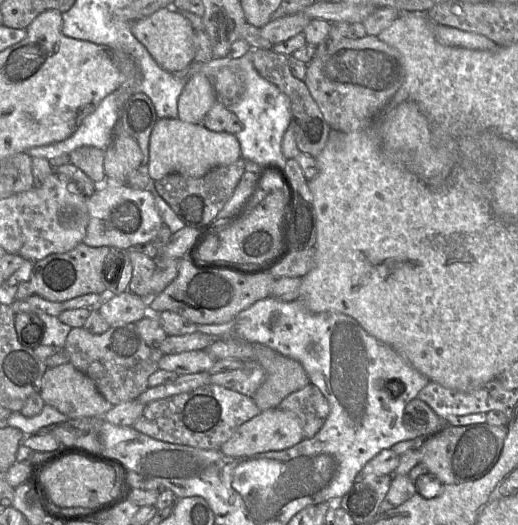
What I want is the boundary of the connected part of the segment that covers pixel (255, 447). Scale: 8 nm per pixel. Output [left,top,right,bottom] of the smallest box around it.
[220,408,304,458]

